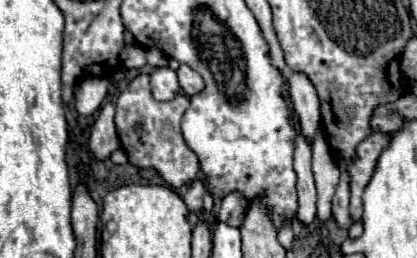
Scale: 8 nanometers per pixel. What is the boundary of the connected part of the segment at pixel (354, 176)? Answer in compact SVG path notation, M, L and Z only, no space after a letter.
M372 133L366 139L362 139L356 147L354 159L348 163L346 171L350 175L350 217L352 221L360 221L362 217L362 191L366 183L370 181L370 175L374 173L378 155L382 147L386 147L388 135L384 133Z

